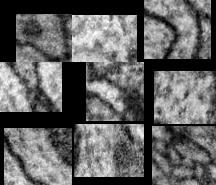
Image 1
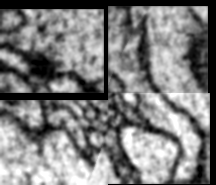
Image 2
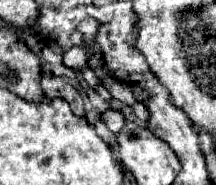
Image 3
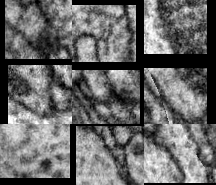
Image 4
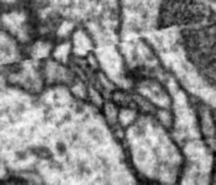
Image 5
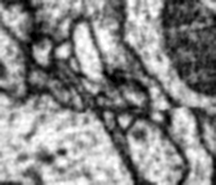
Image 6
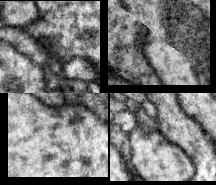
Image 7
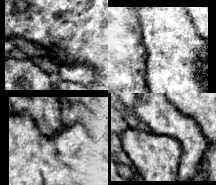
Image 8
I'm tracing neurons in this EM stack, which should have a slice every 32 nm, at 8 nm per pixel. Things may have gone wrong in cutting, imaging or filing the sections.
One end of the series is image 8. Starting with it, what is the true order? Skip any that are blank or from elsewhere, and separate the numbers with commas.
8, 2, 1, 7, 3, 4, 6, 5

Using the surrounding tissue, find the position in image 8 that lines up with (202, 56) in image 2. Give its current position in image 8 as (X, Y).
(199, 60)

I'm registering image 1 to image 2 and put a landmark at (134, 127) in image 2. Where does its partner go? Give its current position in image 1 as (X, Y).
(54, 63)

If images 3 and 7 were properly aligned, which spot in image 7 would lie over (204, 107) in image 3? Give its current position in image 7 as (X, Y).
(215, 112)

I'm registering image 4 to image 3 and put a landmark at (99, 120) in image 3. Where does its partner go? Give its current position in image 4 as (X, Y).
(107, 134)

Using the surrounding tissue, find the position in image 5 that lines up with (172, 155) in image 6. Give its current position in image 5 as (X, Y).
(173, 153)

